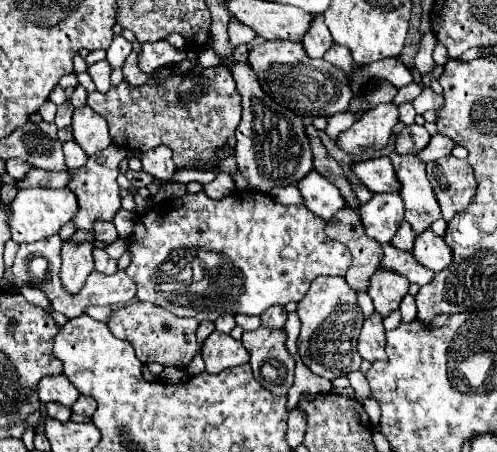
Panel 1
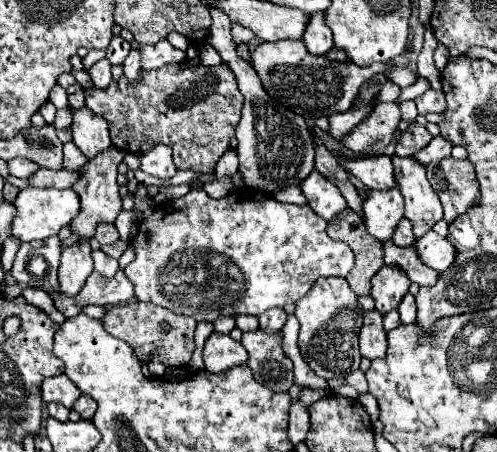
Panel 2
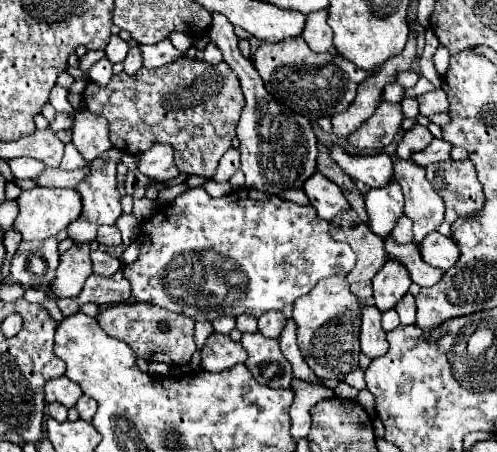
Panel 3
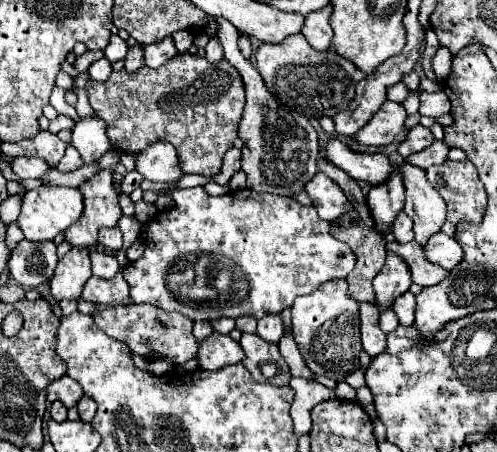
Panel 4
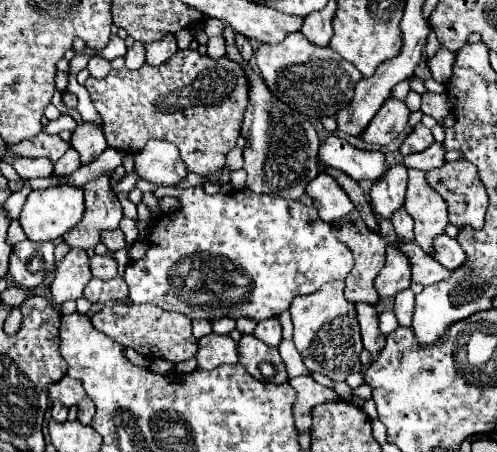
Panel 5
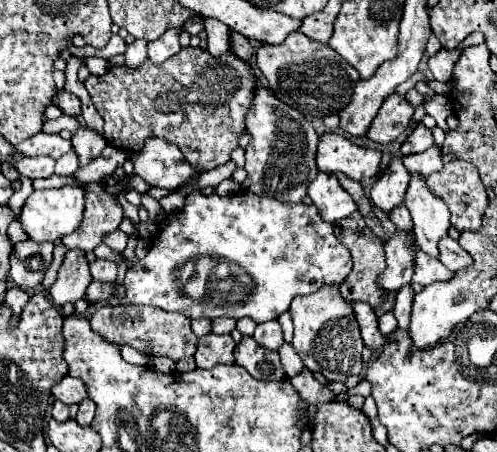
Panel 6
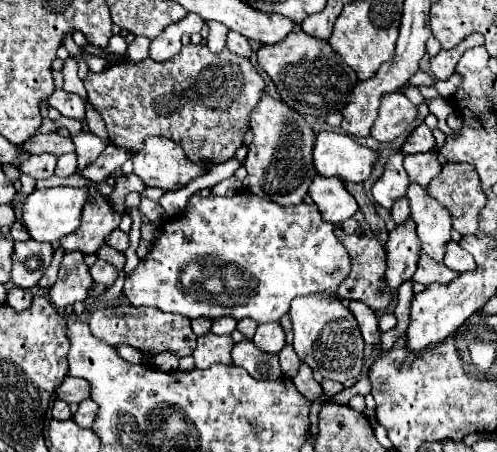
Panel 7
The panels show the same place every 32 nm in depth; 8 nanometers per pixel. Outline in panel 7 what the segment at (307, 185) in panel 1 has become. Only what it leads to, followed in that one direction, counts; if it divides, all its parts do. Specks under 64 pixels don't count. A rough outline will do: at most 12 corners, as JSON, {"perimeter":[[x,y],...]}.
{"perimeter":[[316,176],[308,194],[322,220],[340,224],[358,210],[338,178]]}

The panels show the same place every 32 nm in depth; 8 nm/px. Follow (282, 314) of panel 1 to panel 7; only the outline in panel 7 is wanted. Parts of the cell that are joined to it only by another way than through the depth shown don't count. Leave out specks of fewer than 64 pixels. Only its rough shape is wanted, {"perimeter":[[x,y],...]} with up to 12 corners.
{"perimeter":[[280,324],[258,326],[252,342],[262,352],[280,354],[286,334]]}

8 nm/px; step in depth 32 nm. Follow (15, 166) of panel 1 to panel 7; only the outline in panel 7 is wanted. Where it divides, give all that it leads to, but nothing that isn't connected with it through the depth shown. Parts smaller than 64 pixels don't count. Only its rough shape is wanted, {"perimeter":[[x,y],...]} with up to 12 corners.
{"perimeter":[[48,152],[20,162],[20,170],[32,178],[50,178],[58,156]]}

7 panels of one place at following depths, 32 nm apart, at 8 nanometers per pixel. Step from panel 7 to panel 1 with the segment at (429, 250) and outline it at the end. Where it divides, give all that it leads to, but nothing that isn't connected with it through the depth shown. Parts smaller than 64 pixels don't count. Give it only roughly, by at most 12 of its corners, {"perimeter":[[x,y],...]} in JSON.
{"perimeter":[[390,154],[412,230],[442,218],[418,156]]}

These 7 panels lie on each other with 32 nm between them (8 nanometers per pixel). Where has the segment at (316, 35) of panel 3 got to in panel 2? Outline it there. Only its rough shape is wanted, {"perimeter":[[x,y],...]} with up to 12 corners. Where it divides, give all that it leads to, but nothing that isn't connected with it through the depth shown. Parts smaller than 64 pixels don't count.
{"perimeter":[[324,12],[308,20],[304,44],[312,54],[326,54],[332,30],[324,22]]}

